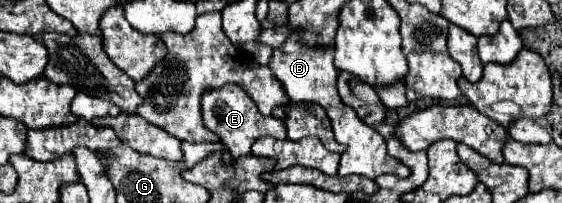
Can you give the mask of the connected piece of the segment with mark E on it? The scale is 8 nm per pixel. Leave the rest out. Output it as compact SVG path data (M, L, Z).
M224 85L222 89L214 89L214 91L206 91L202 95L202 115L204 115L204 125L214 131L216 135L220 135L222 143L228 147L232 159L240 159L244 155L250 153L252 143L258 137L270 135L274 139L284 139L286 137L286 127L282 123L282 119L276 117L263 116L252 99L244 93L242 87L238 85Z

